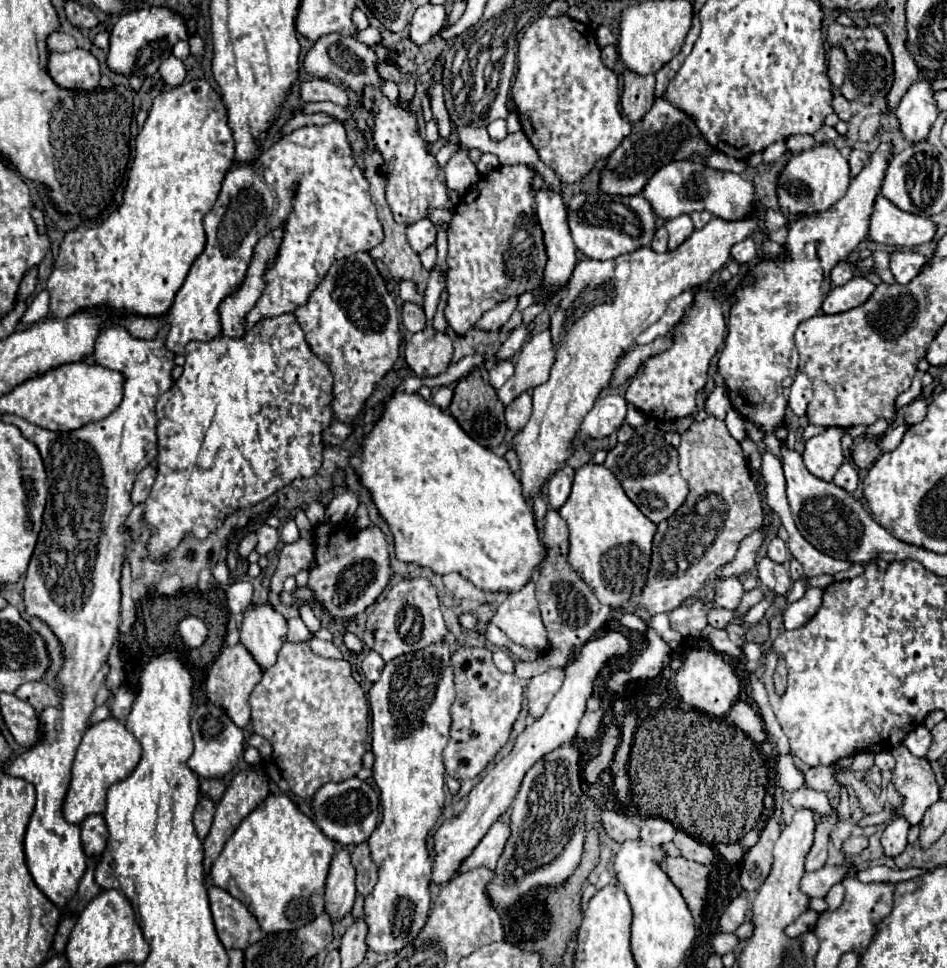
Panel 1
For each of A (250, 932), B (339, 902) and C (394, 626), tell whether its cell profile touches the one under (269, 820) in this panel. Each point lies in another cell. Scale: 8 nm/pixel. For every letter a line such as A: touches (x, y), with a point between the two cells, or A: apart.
A: touches (241, 902)
B: touches (327, 877)
C: apart

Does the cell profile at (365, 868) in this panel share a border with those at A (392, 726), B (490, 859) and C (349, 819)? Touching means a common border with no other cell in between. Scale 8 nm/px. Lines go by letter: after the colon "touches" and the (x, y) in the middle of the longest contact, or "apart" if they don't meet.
A: touches (376, 867)
B: apart
C: touches (359, 843)

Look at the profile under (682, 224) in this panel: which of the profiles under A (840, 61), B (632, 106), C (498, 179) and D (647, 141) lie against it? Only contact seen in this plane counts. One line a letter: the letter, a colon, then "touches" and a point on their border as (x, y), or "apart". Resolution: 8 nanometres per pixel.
A: apart
B: apart
C: apart
D: apart

